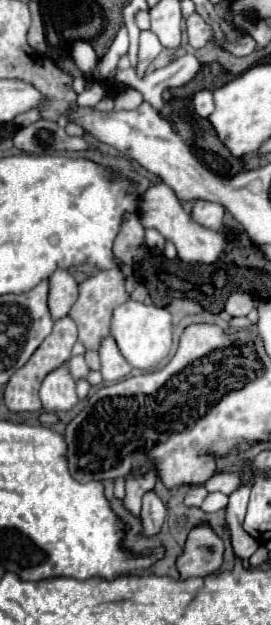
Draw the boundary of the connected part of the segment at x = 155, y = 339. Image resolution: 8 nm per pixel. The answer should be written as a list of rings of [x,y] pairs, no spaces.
[[[128,299],[126,303],[122,303],[114,309],[110,327],[112,327],[112,335],[114,335],[122,355],[136,369],[154,367],[168,355],[168,351],[172,347],[172,315],[166,307],[146,305],[146,303]]]

